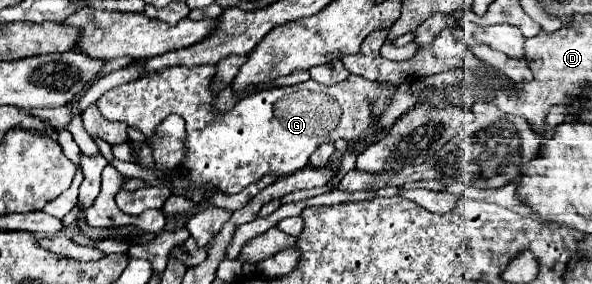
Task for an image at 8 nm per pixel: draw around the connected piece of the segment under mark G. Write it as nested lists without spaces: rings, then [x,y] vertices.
[[[201,65],[151,73],[139,81],[107,91],[97,101],[97,107],[105,119],[121,121],[141,131],[147,143],[167,115],[181,115],[187,131],[187,153],[181,161],[181,169],[189,177],[189,183],[211,185],[227,195],[235,195],[267,173],[277,171],[287,177],[303,169],[313,151],[325,141],[373,141],[379,137],[375,121],[397,91],[395,85],[365,81],[357,75],[349,75],[333,87],[323,87],[309,79],[291,87],[273,87],[249,93],[239,99],[231,111],[219,113],[213,109],[217,93],[211,91],[215,71],[215,65]]]

